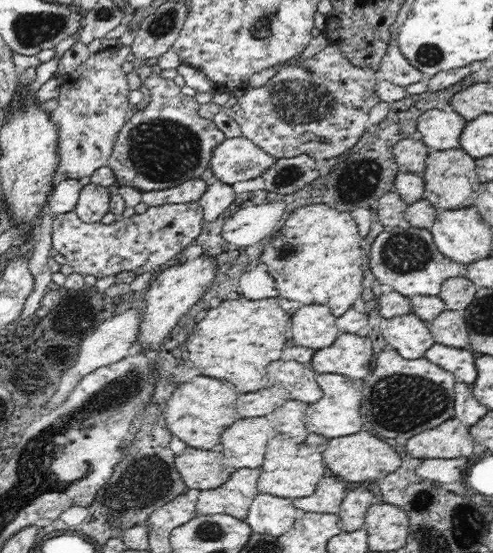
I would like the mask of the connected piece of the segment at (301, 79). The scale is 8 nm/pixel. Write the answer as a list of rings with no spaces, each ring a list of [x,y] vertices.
[[[328,45],[314,57],[280,69],[267,83],[247,88],[238,103],[224,108],[239,125],[241,136],[248,138],[275,159],[306,155],[324,163],[351,149],[368,130],[368,113],[381,100],[376,94],[378,71],[368,66],[354,66],[335,45]]]

